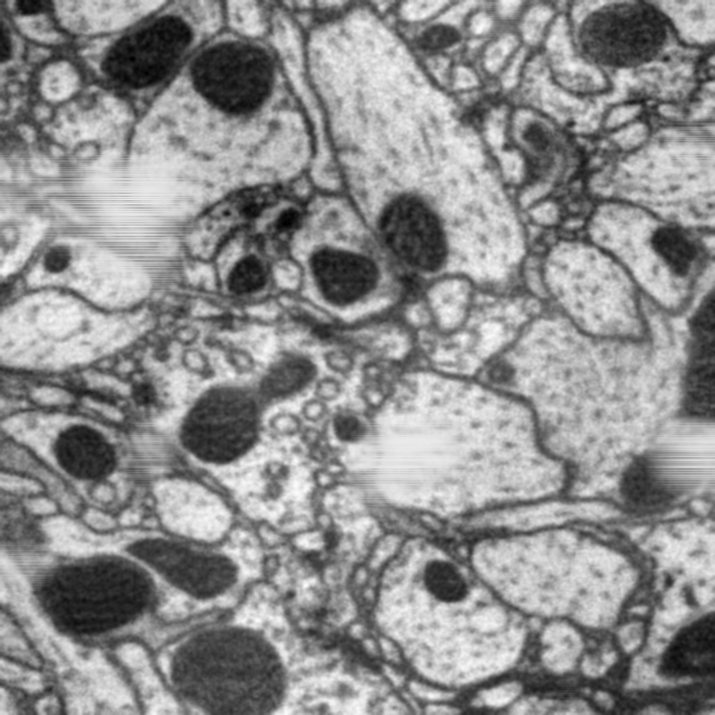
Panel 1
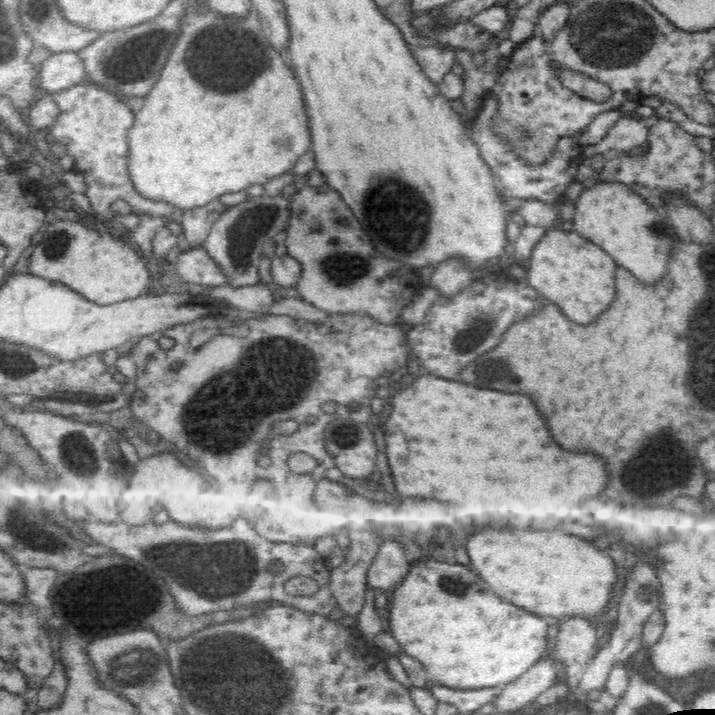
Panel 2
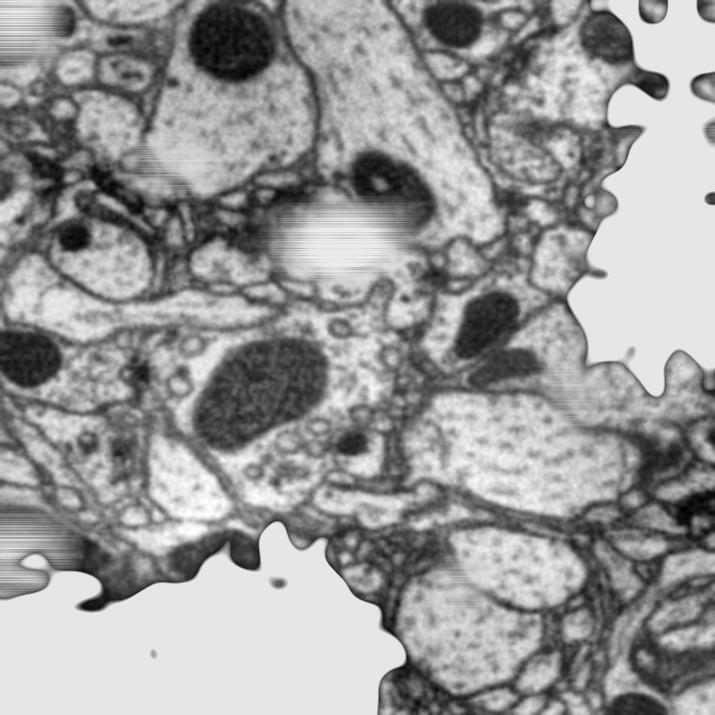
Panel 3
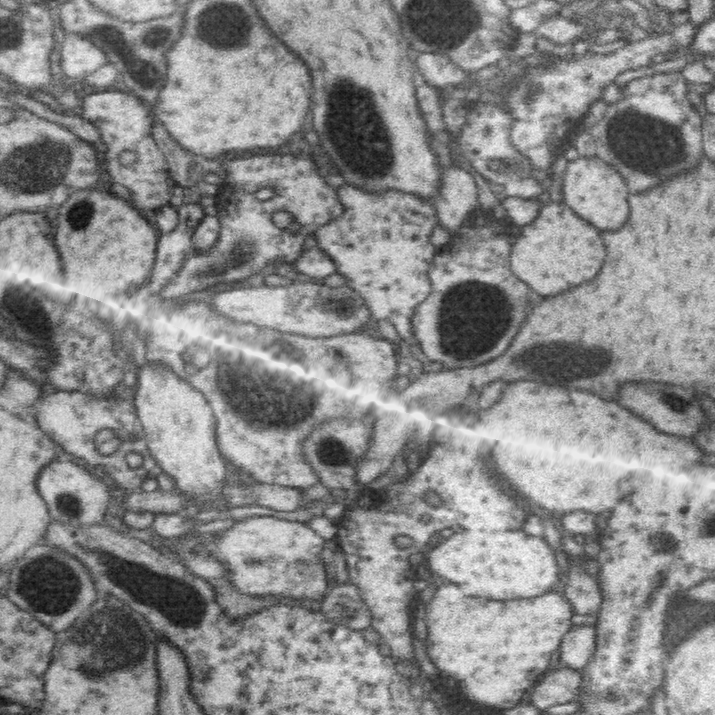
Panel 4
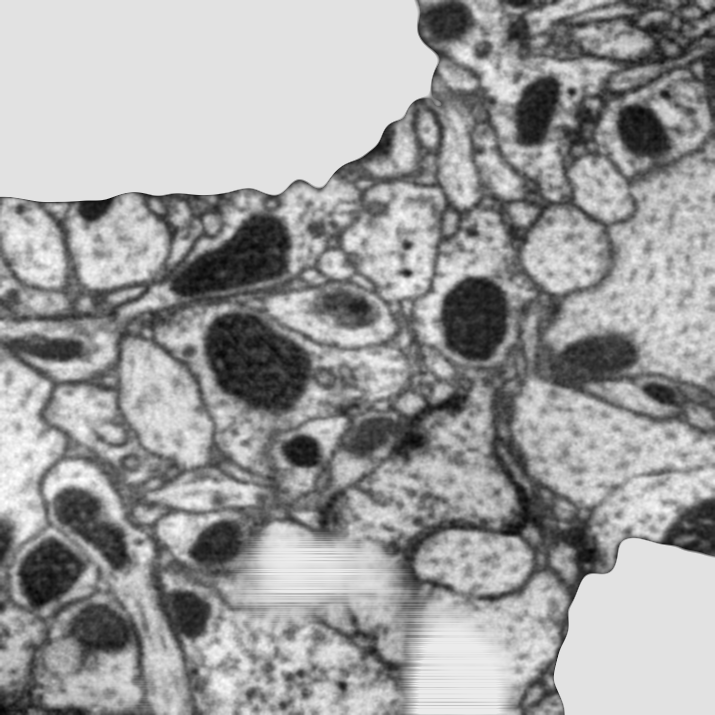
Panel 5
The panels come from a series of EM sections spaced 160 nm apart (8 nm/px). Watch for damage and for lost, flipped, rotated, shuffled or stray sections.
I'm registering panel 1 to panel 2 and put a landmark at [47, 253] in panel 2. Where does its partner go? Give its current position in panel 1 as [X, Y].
[54, 253]

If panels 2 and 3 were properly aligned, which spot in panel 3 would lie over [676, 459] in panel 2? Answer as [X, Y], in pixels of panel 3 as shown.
[683, 459]

